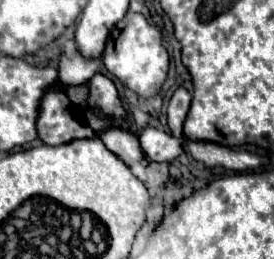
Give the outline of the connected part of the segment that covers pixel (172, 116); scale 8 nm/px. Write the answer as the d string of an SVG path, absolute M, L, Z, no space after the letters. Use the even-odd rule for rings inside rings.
M179 87L173 93L167 107L167 123L169 123L169 129L171 129L173 137L183 137L183 123L185 123L189 105L191 105L189 91L185 87Z

